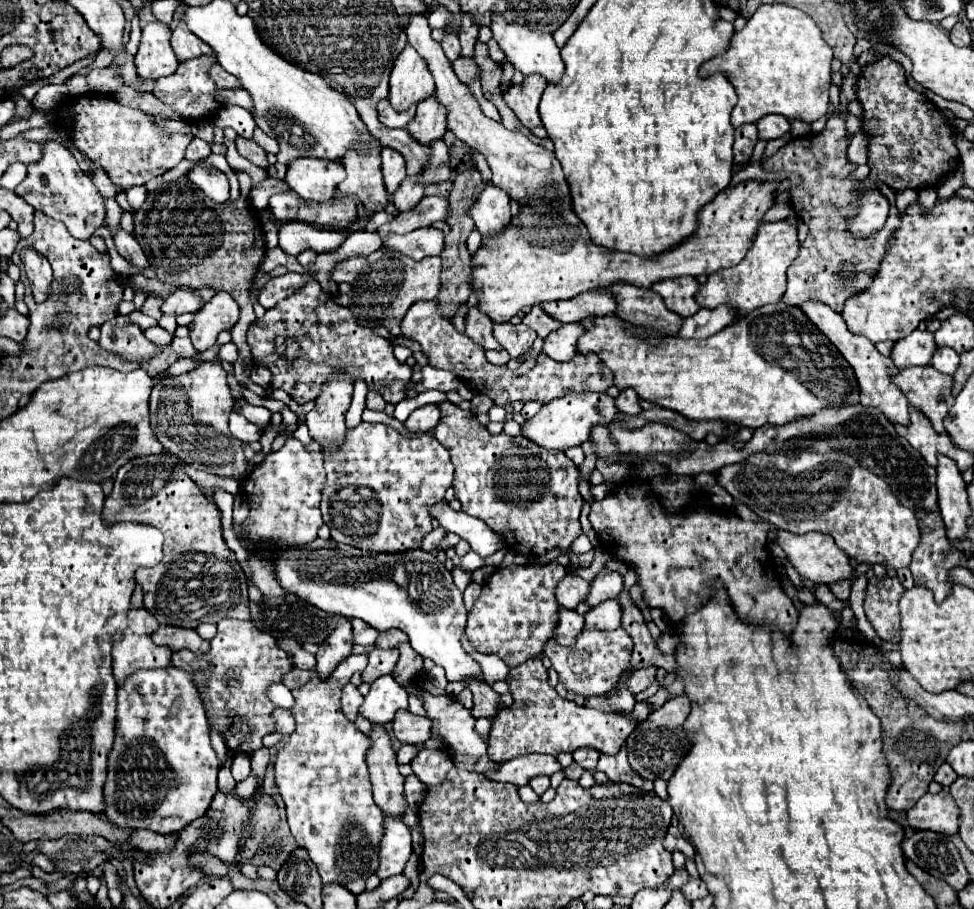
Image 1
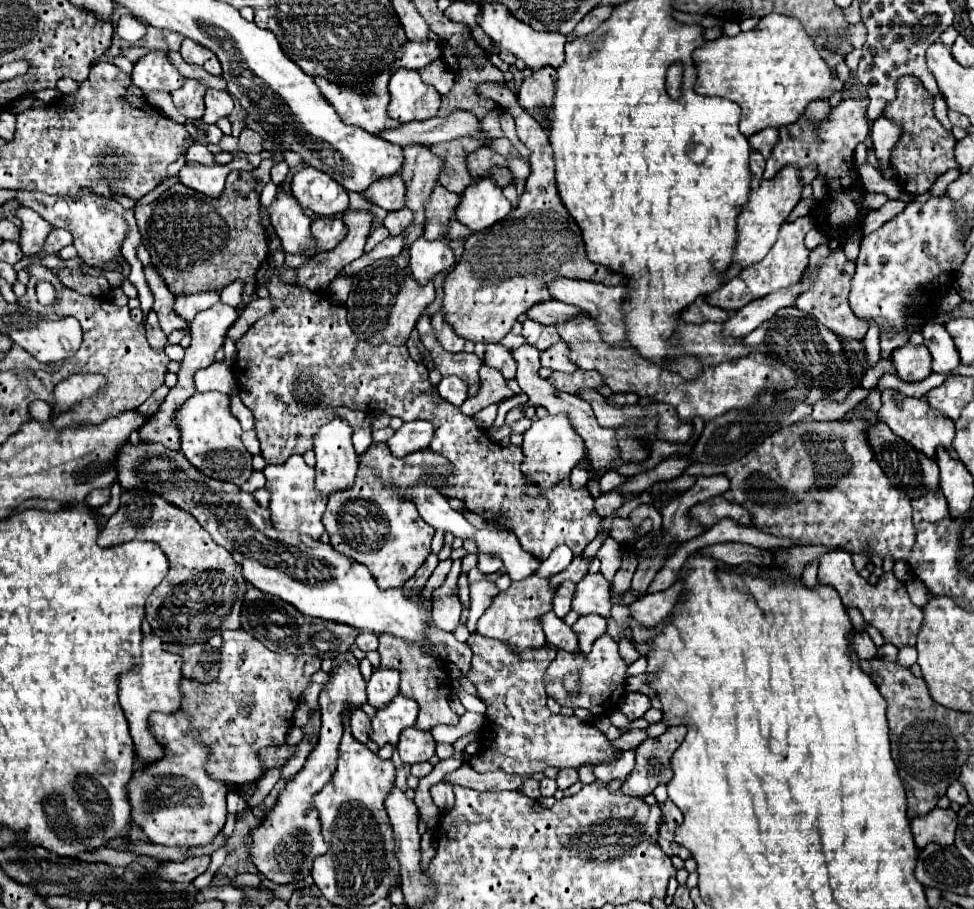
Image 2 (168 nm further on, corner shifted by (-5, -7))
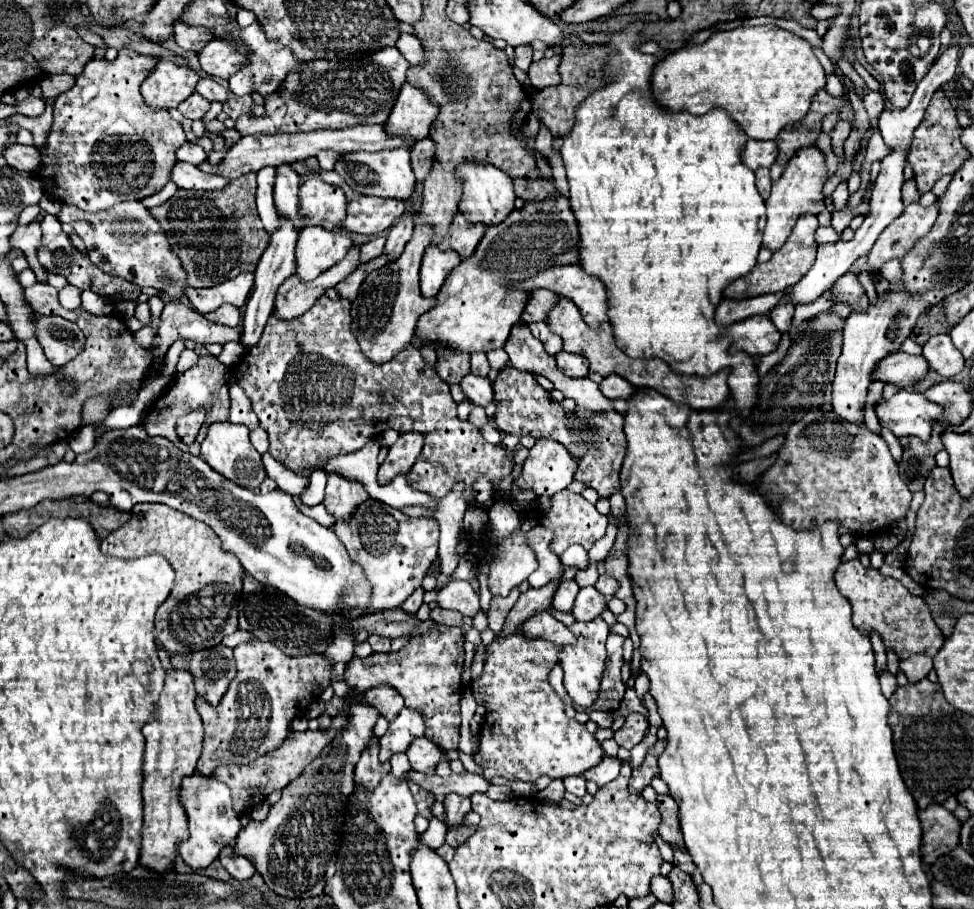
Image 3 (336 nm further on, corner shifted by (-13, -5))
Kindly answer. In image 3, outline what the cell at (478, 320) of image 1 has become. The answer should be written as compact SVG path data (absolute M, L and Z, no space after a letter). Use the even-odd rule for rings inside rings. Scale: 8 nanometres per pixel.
M506 366L498 372L494 380L494 400L502 402L496 406L494 424L504 434L516 436L532 436L536 440L552 438L560 442L570 456L578 462L578 470L574 480L584 482L586 488L598 492L600 498L610 498L614 492L620 490L618 474L622 468L622 460L626 454L626 438L624 438L624 416L616 410L608 412L588 412L580 410L580 416L568 412L558 402L552 404L550 392L546 392L534 376L528 372L520 372L512 366Z

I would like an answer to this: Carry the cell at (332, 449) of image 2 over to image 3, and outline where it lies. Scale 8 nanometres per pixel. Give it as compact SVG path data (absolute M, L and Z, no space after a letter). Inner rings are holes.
M338 474L328 476L324 506L336 520L348 520L352 510L358 508L360 502L366 502L368 494L364 486L358 482L350 482Z

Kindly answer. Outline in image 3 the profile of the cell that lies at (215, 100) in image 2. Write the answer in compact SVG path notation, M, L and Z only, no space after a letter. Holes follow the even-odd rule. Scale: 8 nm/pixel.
M204 76L204 78L198 80L198 84L196 84L196 92L198 92L200 96L204 96L206 100L210 100L210 102L214 102L214 100L218 100L218 102L226 102L226 100L228 100L228 92L226 92L226 88L220 86L216 80L212 80L210 76Z

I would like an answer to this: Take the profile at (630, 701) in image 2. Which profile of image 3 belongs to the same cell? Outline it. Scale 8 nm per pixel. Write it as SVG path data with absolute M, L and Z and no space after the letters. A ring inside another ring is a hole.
M632 712L626 718L624 726L614 734L614 740L616 740L618 746L624 746L626 750L632 750L644 738L646 730L648 730L648 720L644 718L644 714Z

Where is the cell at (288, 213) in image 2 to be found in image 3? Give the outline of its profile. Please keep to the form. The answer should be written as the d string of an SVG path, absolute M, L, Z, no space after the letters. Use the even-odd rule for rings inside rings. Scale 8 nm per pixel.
M288 164L276 168L276 182L274 182L274 202L278 212L282 212L288 220L296 224L300 230L304 218L298 214L298 190L300 190L300 176Z

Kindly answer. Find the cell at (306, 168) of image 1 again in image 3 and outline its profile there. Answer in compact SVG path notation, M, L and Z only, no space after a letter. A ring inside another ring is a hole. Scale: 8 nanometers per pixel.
M308 176L300 186L300 216L308 220L306 226L322 226L324 220L338 226L346 216L346 196L342 188L322 182L320 176Z

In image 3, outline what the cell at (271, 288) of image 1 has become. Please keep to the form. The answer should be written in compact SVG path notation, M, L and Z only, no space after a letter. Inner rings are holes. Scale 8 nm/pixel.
M172 300L162 310L156 336L150 346L152 356L156 356L156 362L164 358L166 350L176 340L194 340L196 344L240 342L240 330L212 324L202 314L188 308L182 300Z

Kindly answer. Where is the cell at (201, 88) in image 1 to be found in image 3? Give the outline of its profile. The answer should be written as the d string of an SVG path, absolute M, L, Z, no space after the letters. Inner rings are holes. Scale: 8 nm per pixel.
M196 92L178 106L178 110L182 112L182 116L188 118L188 120L202 120L202 116L208 112L208 108L210 108L210 102L204 100Z

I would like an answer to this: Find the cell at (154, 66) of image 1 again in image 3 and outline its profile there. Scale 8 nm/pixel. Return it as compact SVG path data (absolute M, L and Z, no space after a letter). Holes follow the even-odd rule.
M160 60L156 70L142 84L142 96L152 110L170 110L184 102L198 82L198 74L170 60Z

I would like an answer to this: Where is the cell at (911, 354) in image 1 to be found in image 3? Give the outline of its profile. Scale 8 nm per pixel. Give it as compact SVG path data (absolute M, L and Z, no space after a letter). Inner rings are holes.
M896 352L880 360L876 364L876 372L872 372L874 380L884 384L894 384L898 388L912 388L918 380L922 380L928 372L928 364L922 356L910 356L906 352Z

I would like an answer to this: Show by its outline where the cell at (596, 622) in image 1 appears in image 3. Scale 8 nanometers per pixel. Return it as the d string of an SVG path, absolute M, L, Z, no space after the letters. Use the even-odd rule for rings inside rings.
M598 616L592 622L574 622L570 626L570 632L576 636L576 644L560 648L558 664L564 670L564 686L566 686L568 696L574 700L574 704L590 708L594 700L598 698L598 690L600 690L602 674L604 674L604 662L606 662L604 642L610 634L610 626Z

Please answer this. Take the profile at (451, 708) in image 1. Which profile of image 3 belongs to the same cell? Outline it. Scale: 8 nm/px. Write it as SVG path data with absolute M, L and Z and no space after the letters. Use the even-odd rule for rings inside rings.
M438 624L432 632L424 632L420 636L414 636L406 646L402 646L398 652L390 654L372 654L368 658L356 658L346 664L344 682L350 688L356 688L356 692L368 692L368 688L376 688L380 684L392 686L404 700L408 708L418 710L424 716L426 724L426 738L436 740L446 750L458 749L458 738L460 738L460 698L462 698L462 668L464 668L464 634L460 628L450 628Z

